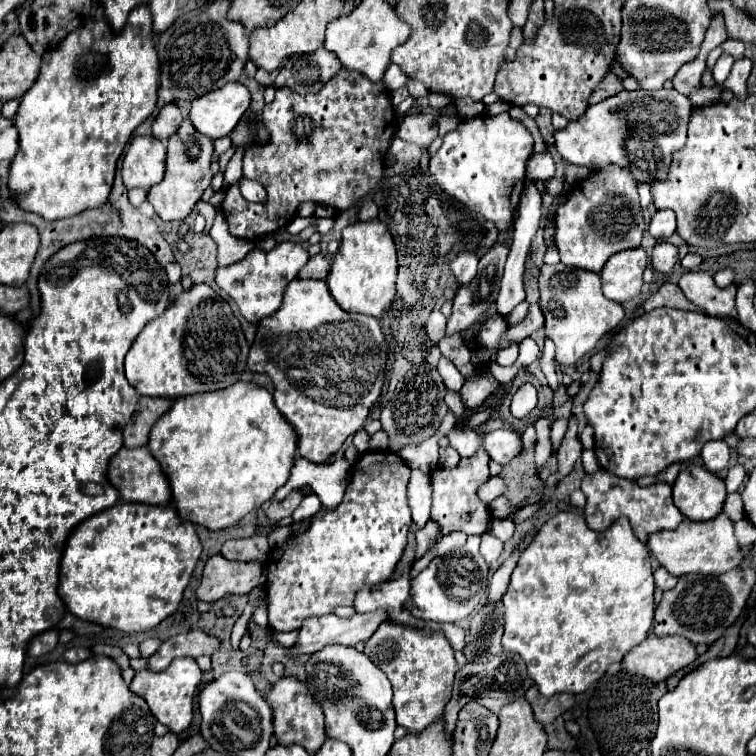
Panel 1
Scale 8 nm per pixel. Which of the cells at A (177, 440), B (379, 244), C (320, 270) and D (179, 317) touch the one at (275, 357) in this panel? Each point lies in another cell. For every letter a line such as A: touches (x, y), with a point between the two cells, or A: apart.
A: touches (286, 421)
B: touches (344, 309)
C: touches (311, 278)
D: touches (247, 357)

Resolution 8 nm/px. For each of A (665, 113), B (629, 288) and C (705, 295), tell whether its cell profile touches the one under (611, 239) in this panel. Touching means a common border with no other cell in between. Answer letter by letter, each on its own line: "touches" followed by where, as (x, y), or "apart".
A: touches (621, 168)
B: touches (616, 253)
C: apart

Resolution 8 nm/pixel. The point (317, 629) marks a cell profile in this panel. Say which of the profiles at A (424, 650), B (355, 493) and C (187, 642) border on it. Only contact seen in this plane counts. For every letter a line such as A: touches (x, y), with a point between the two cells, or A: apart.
A: touches (375, 631)
B: touches (315, 616)
C: apart

